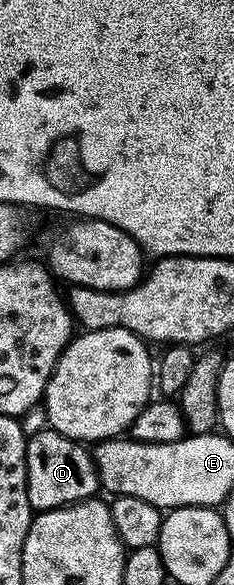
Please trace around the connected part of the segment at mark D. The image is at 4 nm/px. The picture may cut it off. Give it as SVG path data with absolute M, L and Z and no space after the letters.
M43 427L40 433L31 433L27 439L27 494L32 510L60 509L63 505L76 505L100 492L99 472L95 469L92 450L86 444L74 441Z

